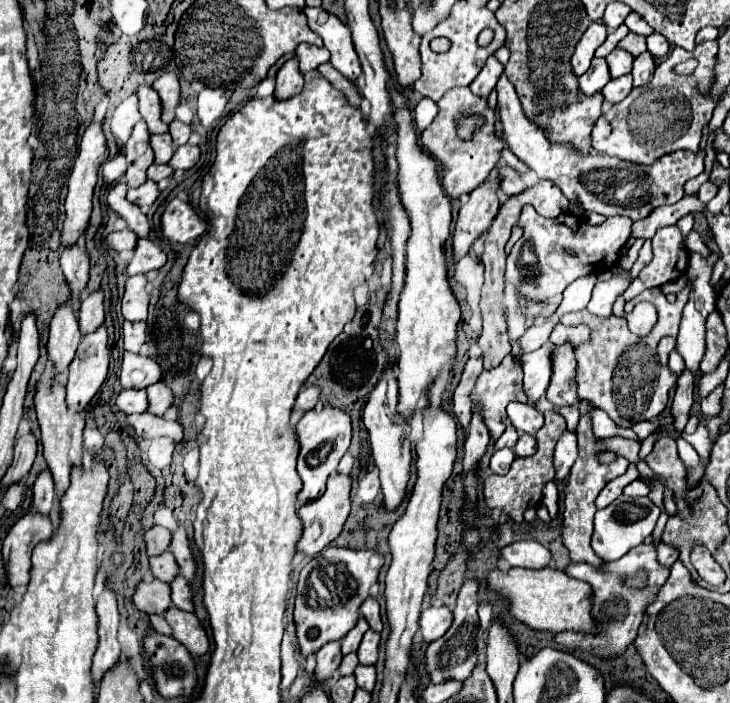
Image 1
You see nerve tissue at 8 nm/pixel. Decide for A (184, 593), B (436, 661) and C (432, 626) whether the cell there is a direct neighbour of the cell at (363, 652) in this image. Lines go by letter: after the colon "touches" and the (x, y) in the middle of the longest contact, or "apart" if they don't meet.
A: apart
B: apart
C: apart

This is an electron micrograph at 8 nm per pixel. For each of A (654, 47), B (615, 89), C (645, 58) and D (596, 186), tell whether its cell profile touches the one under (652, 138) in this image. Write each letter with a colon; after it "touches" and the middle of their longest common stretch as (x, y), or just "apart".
A: touches (666, 54)
B: touches (625, 97)
C: touches (650, 78)
D: touches (659, 157)

